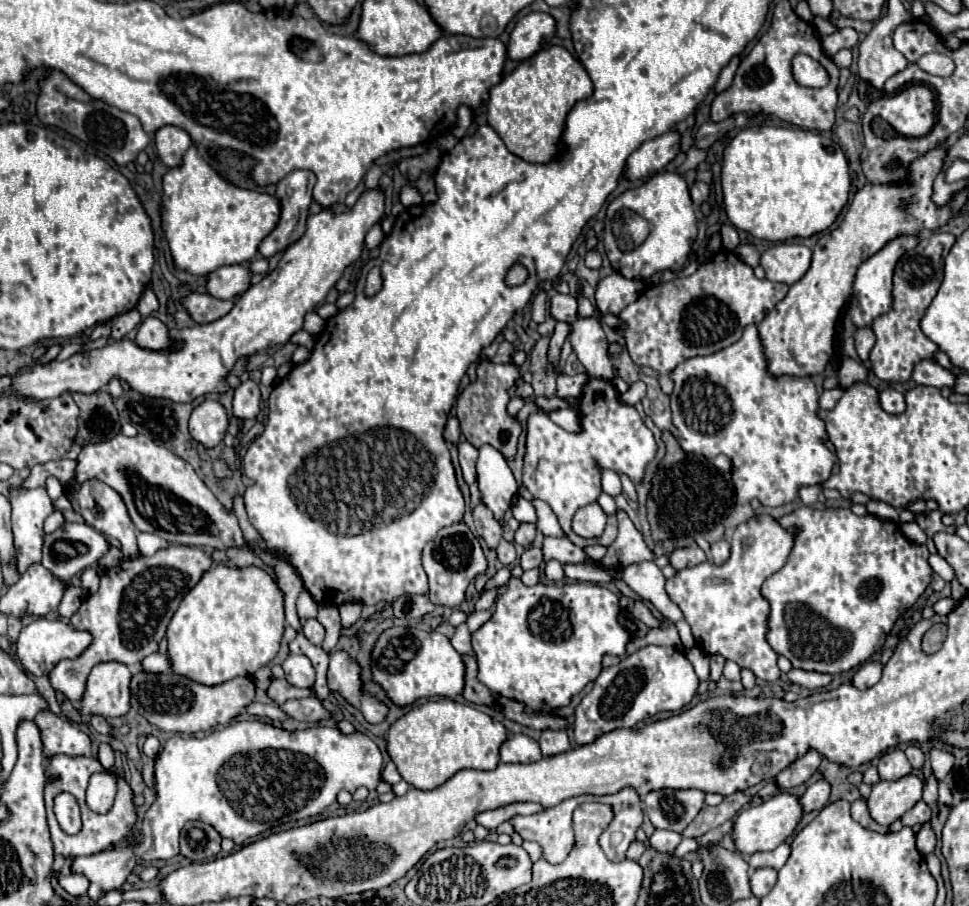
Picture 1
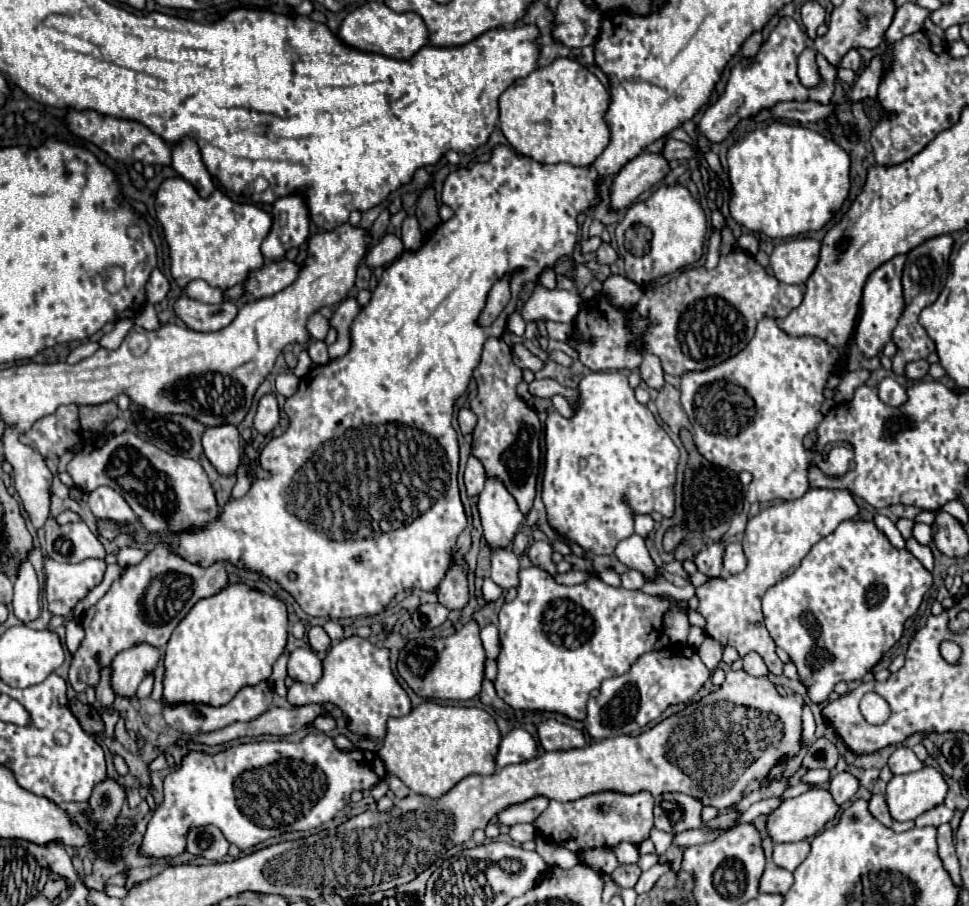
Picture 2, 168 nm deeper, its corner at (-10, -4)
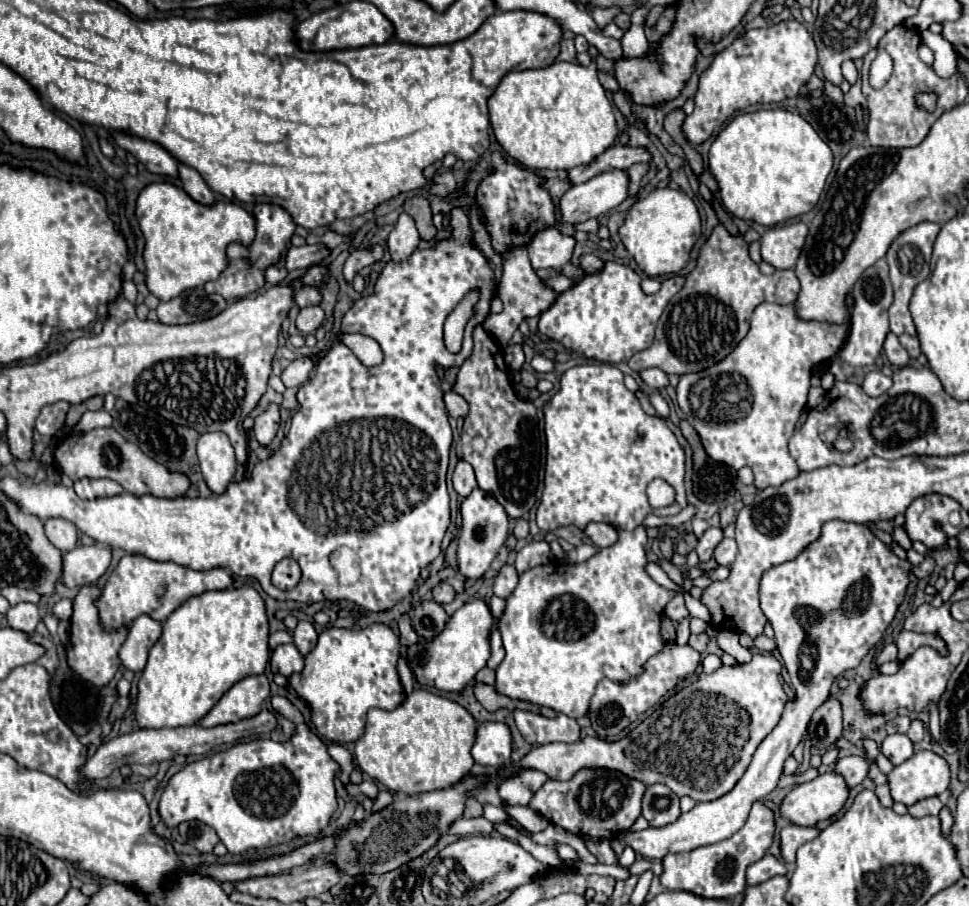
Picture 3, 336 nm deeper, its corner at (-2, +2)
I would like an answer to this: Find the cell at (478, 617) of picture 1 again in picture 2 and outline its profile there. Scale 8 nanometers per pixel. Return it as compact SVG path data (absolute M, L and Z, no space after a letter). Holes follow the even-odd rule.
M487 625L481 629L481 641L485 647L485 653L489 659L495 659L499 655L499 637L497 637L497 625Z

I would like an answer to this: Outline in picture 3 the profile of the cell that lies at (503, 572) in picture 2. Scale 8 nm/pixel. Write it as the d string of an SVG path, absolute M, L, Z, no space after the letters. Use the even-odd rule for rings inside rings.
M503 565L499 575L495 577L495 585L493 585L495 595L501 597L501 599L507 599L515 591L517 581L519 581L519 573L515 571L515 567L513 565Z

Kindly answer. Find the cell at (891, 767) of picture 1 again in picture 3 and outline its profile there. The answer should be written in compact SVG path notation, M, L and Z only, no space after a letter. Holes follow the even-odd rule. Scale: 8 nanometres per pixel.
M897 733L897 735L887 735L881 751L885 757L889 757L889 761L893 765L901 765L903 761L907 761L915 751L913 751L913 743L905 733Z

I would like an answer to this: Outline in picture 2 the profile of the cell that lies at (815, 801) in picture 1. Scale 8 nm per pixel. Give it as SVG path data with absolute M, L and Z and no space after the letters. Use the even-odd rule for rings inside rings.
M841 773L841 775L835 775L829 781L829 789L827 791L833 795L833 801L841 807L843 803L847 803L855 795L857 787L859 787L859 783L851 773Z

